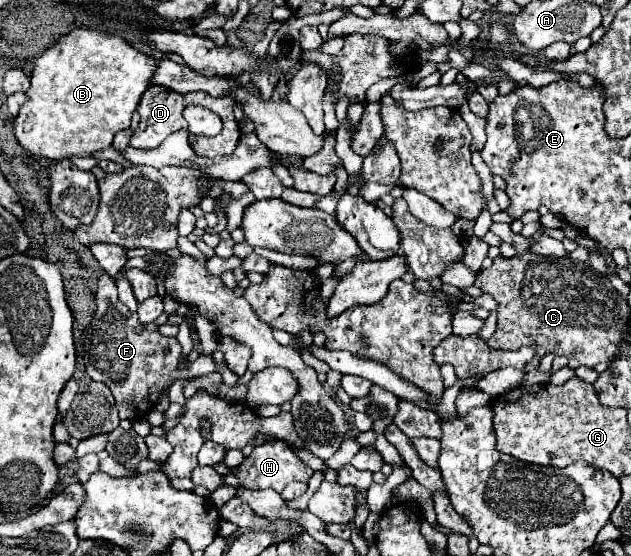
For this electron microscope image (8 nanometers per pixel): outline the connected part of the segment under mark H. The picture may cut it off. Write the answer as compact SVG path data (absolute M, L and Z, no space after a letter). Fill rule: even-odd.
M270 440L262 446L256 446L250 456L238 466L236 476L242 480L244 488L264 490L272 488L282 492L290 482L308 482L312 476L312 468L308 468L296 452L282 440Z

